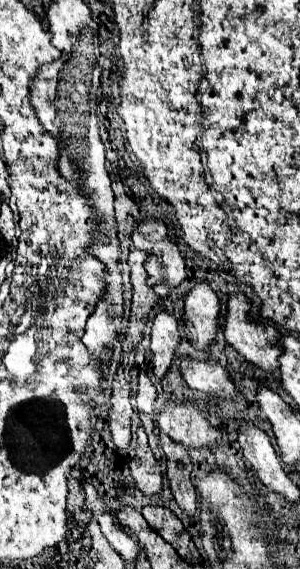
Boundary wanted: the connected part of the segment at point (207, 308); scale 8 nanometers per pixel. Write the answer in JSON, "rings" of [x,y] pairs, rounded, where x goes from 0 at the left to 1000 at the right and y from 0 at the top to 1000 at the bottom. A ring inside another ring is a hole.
{"rings":[[[690,496],[657,499],[617,524],[617,591],[670,615],[717,601],[730,580],[730,524]]]}

